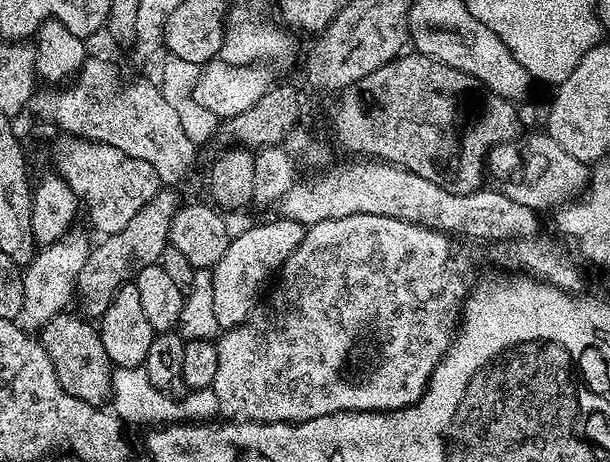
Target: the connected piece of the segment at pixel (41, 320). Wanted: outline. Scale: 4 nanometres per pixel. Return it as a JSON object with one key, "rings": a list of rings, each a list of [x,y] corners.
{"rings":[[[79,229],[71,230],[69,235],[58,239],[54,243],[43,246],[35,254],[30,266],[22,271],[22,284],[24,285],[24,305],[17,317],[17,324],[27,333],[41,332],[52,317],[63,314],[66,307],[75,298],[78,290],[78,274],[84,269],[84,261],[88,261],[92,239],[89,239]]]}

